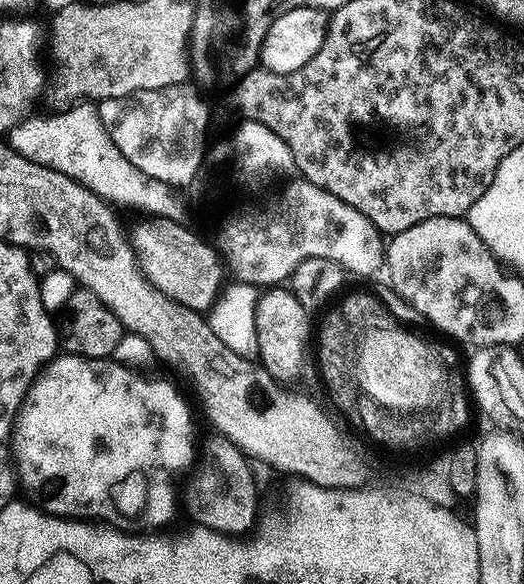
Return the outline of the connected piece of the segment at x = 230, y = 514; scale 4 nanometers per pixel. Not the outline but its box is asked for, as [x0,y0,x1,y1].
[185,435,259,535]

